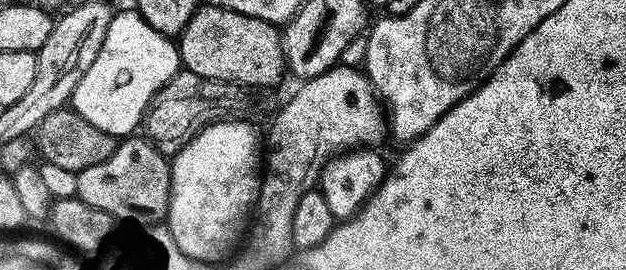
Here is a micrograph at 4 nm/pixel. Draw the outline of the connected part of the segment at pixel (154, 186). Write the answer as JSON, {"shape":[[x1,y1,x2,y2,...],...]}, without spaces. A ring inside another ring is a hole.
{"shape":[[138,141,120,146,107,163,72,171,74,202,90,207,110,207,123,217,147,217,160,205,163,197,163,169,156,152]]}

